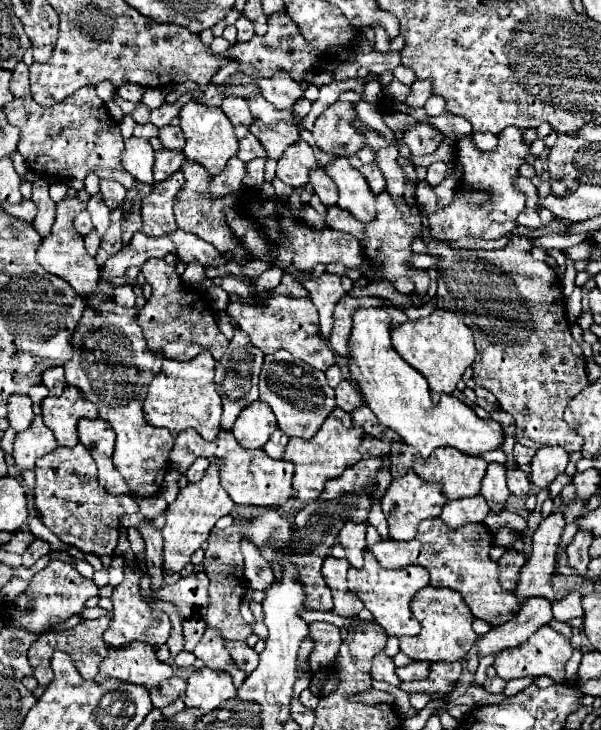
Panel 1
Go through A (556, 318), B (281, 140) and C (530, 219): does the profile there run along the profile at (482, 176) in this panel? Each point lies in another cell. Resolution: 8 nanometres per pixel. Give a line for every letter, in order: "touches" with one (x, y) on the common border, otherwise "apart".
A: touches (431, 232)
B: apart
C: touches (518, 215)

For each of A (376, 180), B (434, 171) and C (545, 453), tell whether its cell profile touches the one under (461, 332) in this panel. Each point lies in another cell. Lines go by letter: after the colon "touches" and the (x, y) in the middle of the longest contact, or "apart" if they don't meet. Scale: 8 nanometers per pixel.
A: apart
B: apart
C: apart

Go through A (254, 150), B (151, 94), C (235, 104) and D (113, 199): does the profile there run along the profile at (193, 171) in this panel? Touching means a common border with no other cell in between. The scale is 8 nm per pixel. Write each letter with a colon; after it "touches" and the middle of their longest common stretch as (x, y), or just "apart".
A: apart
B: apart
C: apart
D: apart

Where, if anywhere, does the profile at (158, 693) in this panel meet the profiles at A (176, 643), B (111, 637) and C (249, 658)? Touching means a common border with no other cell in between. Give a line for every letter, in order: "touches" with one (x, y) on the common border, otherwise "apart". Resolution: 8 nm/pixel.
A: apart
B: apart
C: apart

